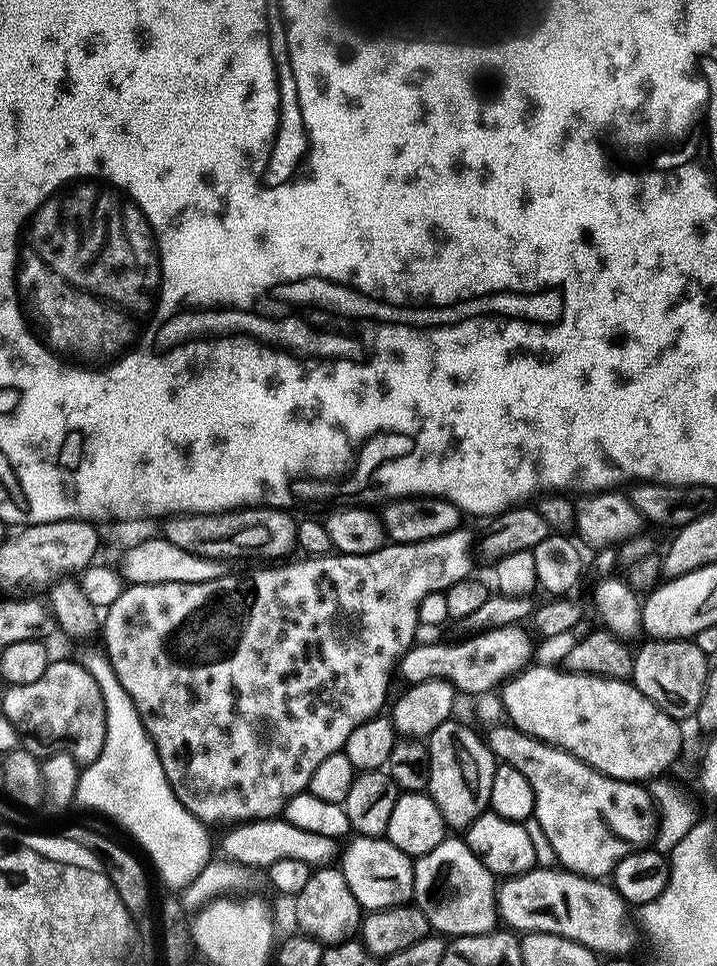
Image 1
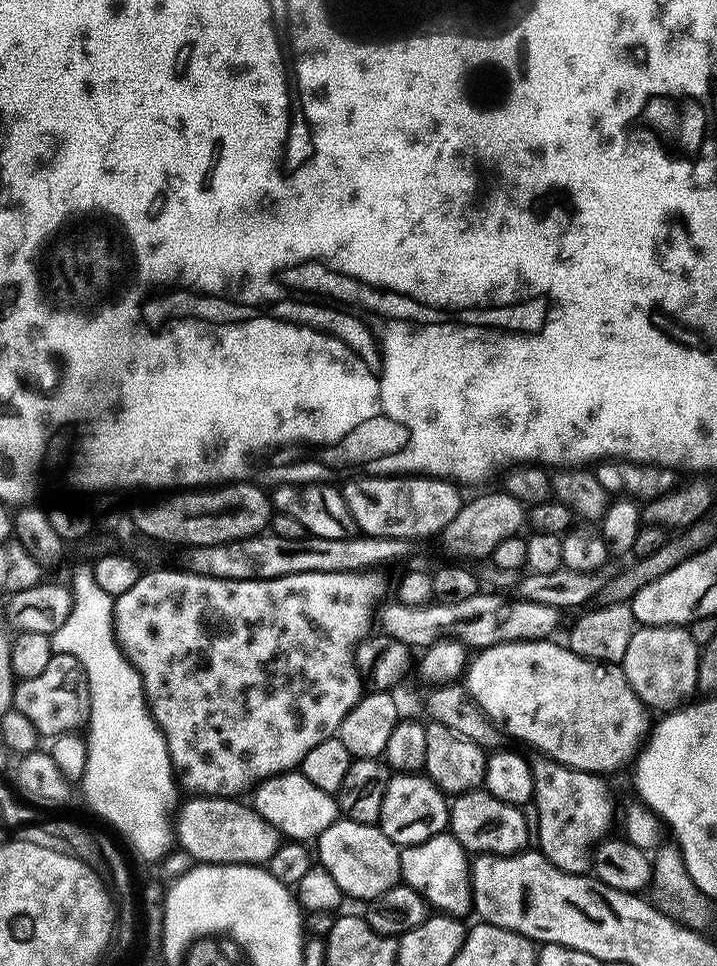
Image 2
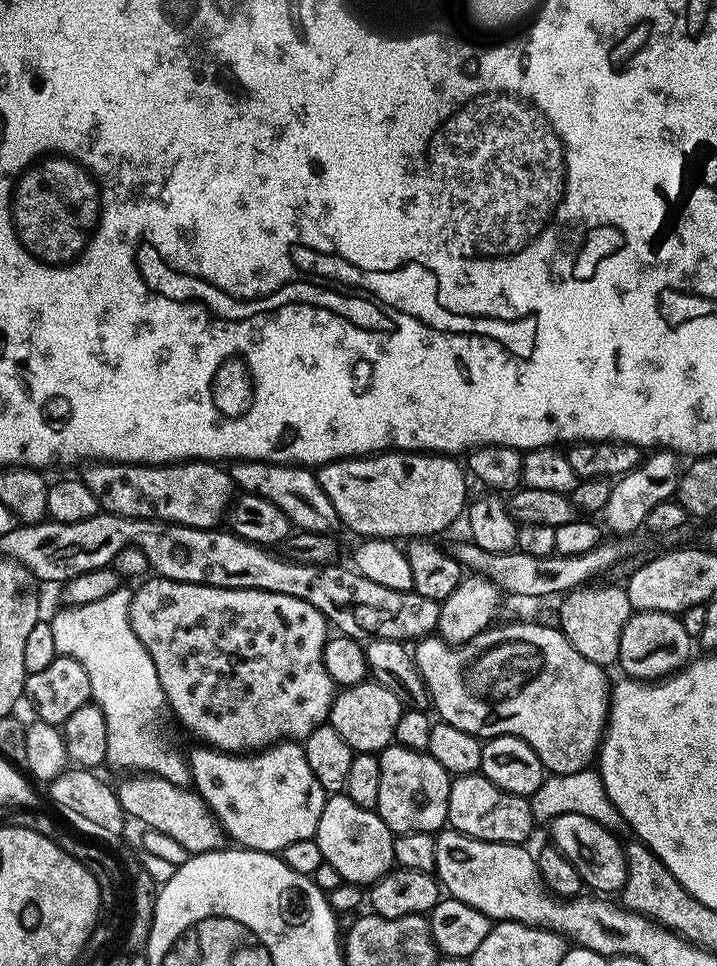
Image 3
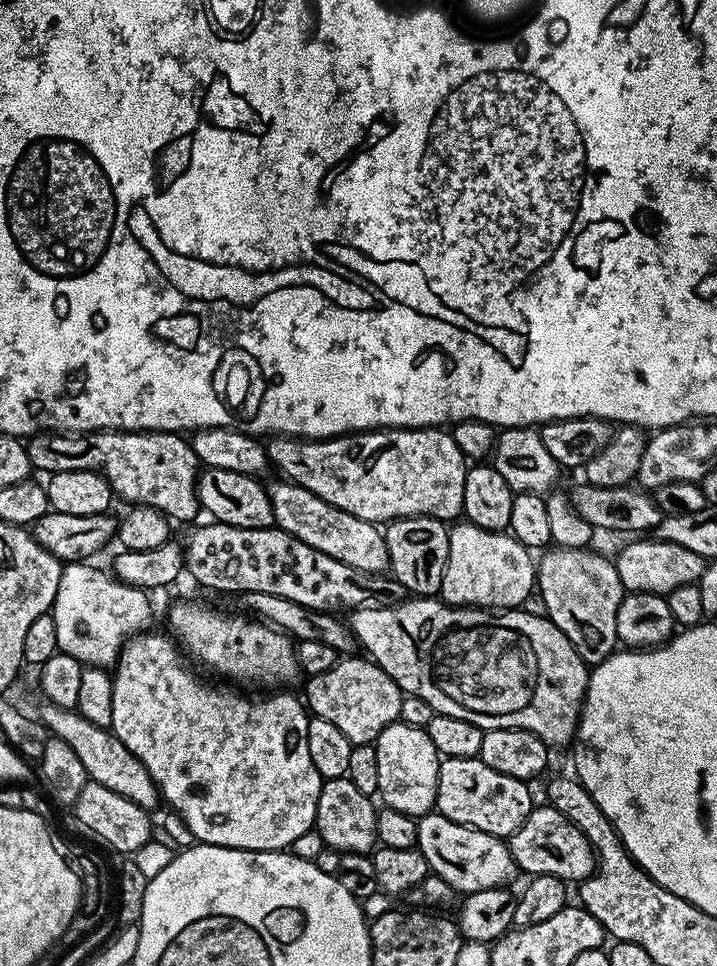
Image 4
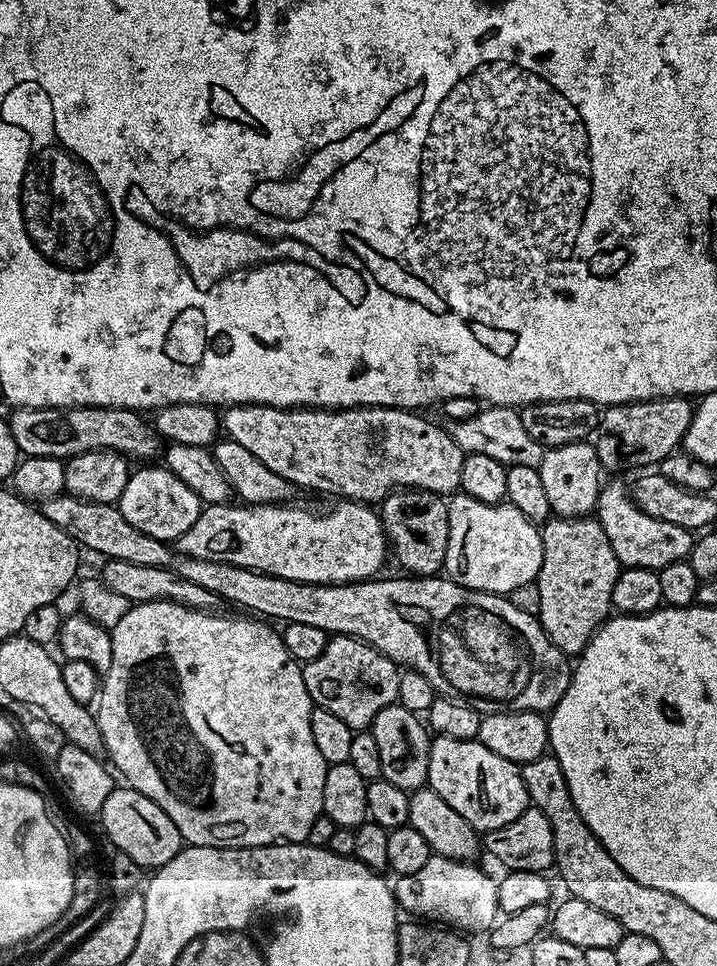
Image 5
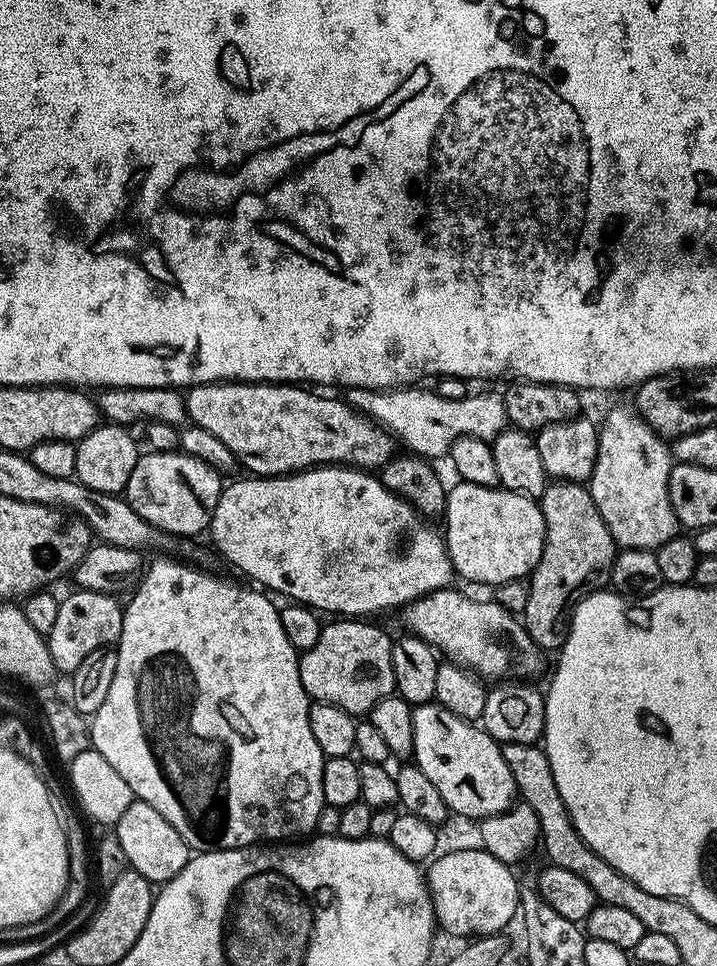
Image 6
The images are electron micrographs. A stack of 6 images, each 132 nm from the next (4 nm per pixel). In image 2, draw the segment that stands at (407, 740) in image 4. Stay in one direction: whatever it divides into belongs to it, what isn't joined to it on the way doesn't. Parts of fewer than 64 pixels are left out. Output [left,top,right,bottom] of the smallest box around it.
[379,774,450,846]

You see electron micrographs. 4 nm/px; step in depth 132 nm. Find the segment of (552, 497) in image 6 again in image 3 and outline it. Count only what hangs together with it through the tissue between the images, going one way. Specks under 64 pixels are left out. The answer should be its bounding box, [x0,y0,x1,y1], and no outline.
[558,584,634,666]

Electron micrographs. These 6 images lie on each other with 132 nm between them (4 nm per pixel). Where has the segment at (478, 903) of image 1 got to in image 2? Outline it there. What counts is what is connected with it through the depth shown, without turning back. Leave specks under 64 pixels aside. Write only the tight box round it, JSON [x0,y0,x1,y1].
[400,831,472,917]

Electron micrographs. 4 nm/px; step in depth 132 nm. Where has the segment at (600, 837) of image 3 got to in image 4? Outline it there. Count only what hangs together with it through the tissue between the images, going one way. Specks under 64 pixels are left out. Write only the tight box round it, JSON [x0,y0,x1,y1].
[510,806,596,882]

